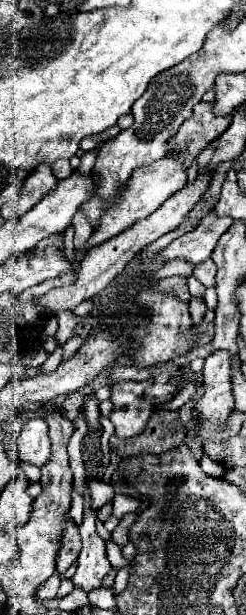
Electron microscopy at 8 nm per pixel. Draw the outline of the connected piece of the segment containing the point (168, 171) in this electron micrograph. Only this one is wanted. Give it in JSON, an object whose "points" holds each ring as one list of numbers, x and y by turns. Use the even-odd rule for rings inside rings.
{"points":[[167,156,167,158,161,158,159,162,153,162,151,166,143,166,135,170,135,174,131,174,131,182,127,182,127,198,123,198,123,206,103,216,103,222,99,222,99,230,95,230,95,234,91,234,87,242,87,250,99,242,105,242,107,238,121,234,123,230,133,226,137,220,153,214,171,194,181,190,185,184,187,184,187,168,183,166,183,158,179,156]]}

